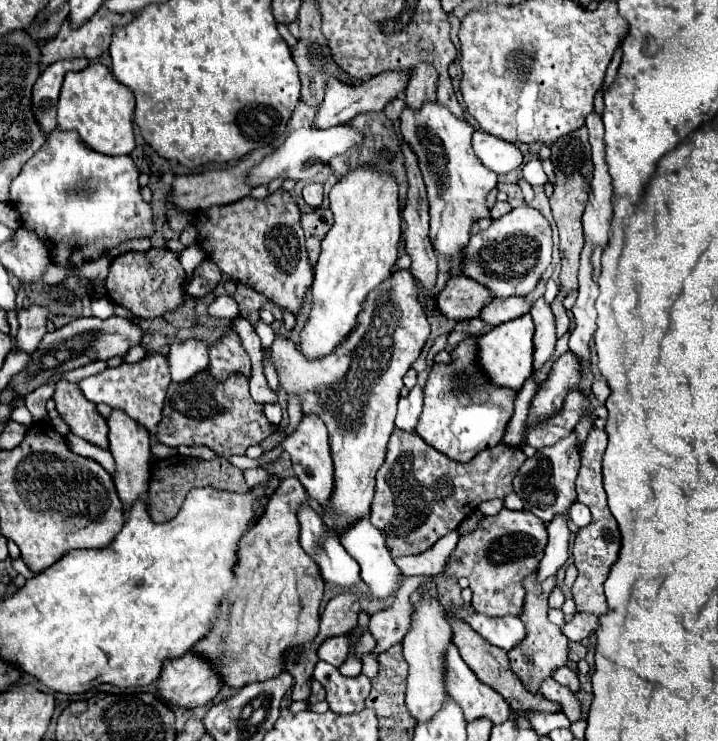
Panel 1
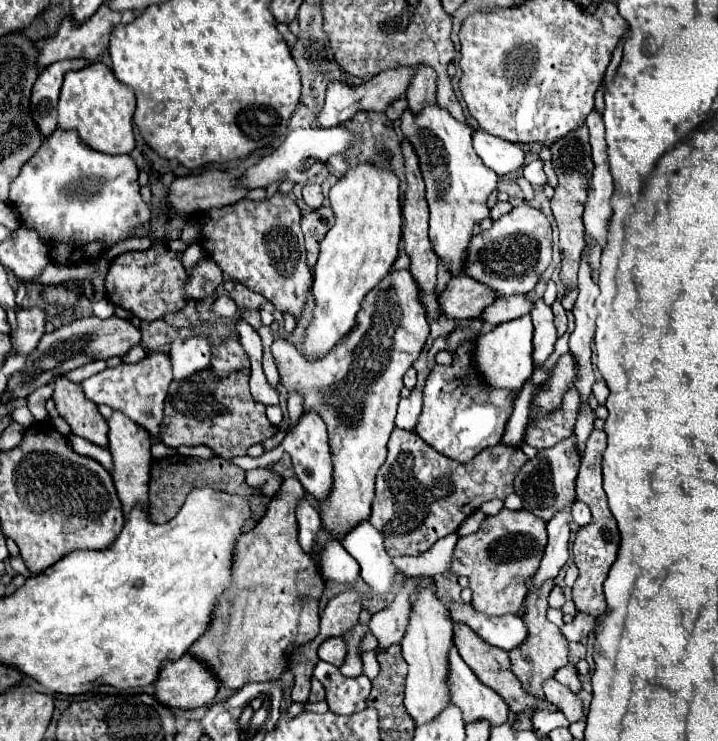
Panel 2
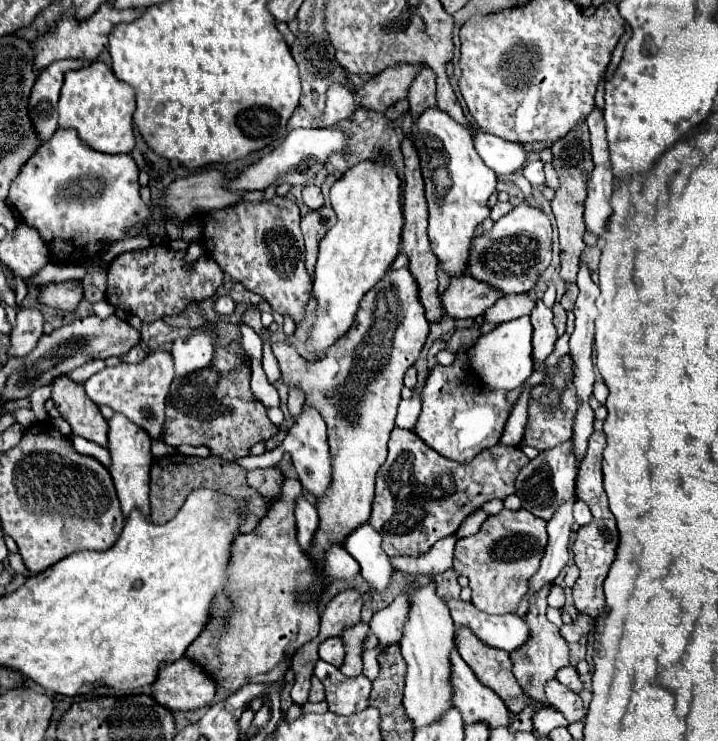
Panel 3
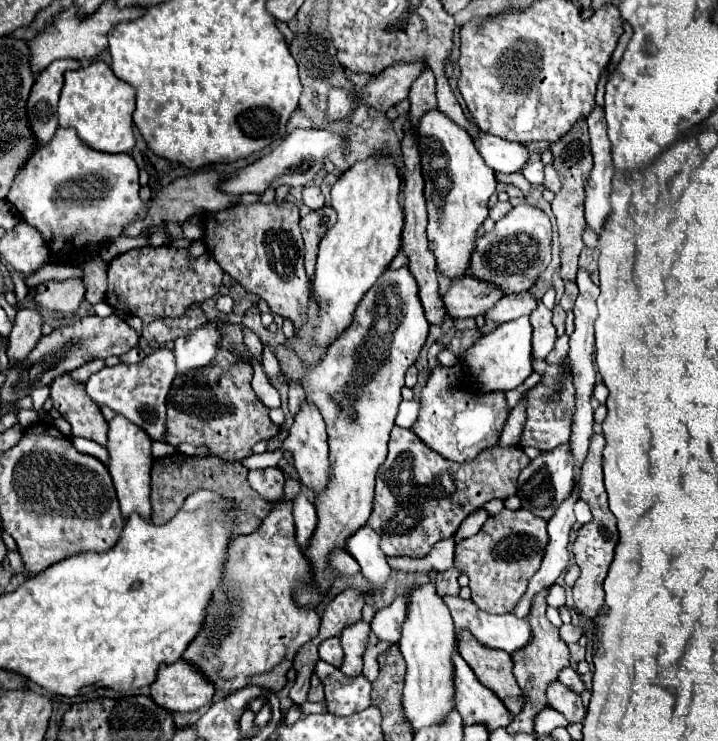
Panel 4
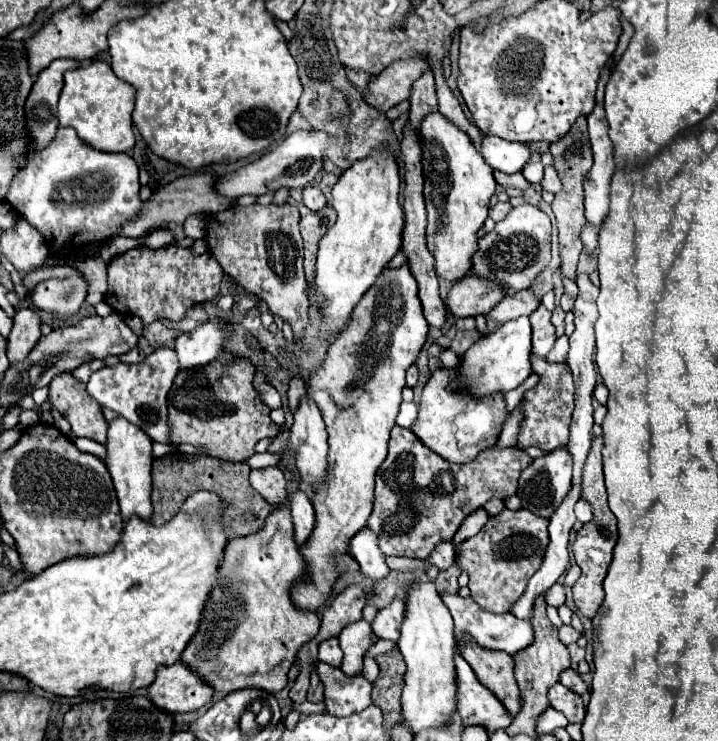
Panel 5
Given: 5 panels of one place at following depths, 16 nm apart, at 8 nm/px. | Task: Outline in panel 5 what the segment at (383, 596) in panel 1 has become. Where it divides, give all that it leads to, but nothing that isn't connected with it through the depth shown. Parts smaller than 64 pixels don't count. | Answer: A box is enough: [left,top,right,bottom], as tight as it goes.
[348,526,390,584]

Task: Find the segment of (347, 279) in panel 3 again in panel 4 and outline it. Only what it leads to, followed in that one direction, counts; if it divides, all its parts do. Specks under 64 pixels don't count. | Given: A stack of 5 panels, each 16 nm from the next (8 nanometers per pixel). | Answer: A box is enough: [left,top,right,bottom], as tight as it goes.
[314,156,402,348]

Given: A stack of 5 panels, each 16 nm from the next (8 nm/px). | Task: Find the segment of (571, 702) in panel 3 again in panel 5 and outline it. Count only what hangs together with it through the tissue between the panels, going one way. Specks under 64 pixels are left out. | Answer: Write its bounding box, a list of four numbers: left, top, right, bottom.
[548,682,586,722]

